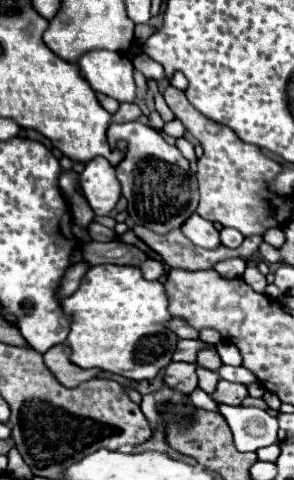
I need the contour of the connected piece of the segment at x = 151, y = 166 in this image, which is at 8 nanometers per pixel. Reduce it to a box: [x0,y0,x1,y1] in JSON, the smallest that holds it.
[107,123,199,233]

